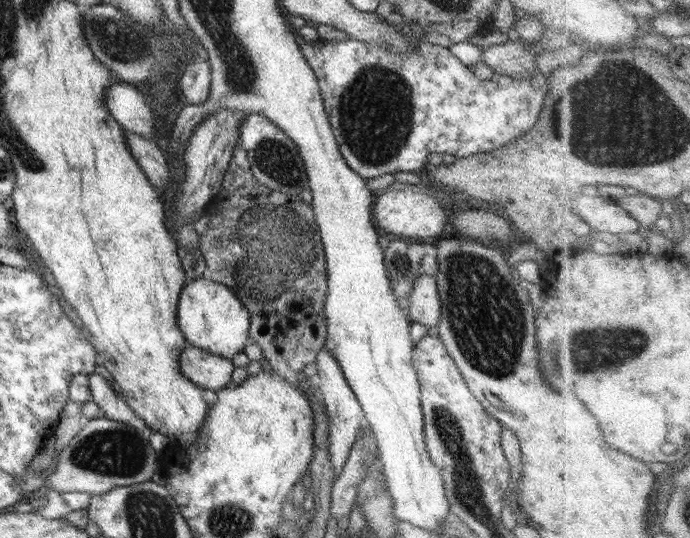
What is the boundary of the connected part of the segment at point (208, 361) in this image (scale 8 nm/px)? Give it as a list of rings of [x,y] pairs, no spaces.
[[[188,344],[180,354],[180,371],[211,393],[231,386],[235,366],[231,358],[218,357]]]

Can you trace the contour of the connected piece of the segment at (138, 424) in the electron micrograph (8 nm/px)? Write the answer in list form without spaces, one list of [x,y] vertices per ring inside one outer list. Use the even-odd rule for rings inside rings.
[[[98,373],[87,375],[89,389],[92,395],[91,401],[98,404],[101,408],[102,416],[113,421],[126,423],[132,428],[138,428],[140,432],[148,425],[142,422],[142,419],[136,416],[136,413],[128,406],[122,395],[118,394],[112,388],[112,384]]]

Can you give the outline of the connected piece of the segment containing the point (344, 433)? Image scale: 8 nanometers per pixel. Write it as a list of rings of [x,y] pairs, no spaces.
[[[326,347],[318,351],[315,362],[317,374],[319,374],[321,382],[319,388],[324,395],[324,407],[326,407],[326,415],[328,415],[328,449],[330,449],[330,460],[332,461],[332,467],[334,467],[334,473],[338,477],[342,473],[346,461],[348,461],[348,455],[352,451],[352,445],[356,442],[361,425],[365,422],[365,414],[354,391],[352,391],[350,385],[346,382],[346,377],[342,375],[342,369],[336,363],[336,358]]]

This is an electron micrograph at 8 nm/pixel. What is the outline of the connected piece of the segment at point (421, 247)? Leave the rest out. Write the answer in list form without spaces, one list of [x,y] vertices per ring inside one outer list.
[[[391,238],[383,249],[387,278],[390,278],[398,306],[408,315],[410,290],[414,280],[424,274],[420,262],[426,254],[435,254],[436,246],[422,242],[410,242],[406,238]]]

